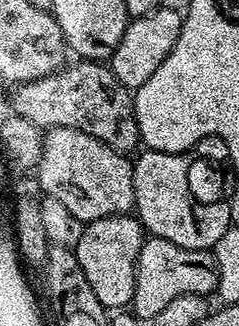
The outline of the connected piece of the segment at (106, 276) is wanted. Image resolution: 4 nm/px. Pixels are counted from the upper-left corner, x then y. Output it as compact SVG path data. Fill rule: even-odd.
M133 213L104 216L83 225L76 253L80 268L84 268L84 276L88 284L92 284L92 292L96 292L96 300L100 300L102 306L126 308L133 303L134 268L138 264L143 241L142 224Z

